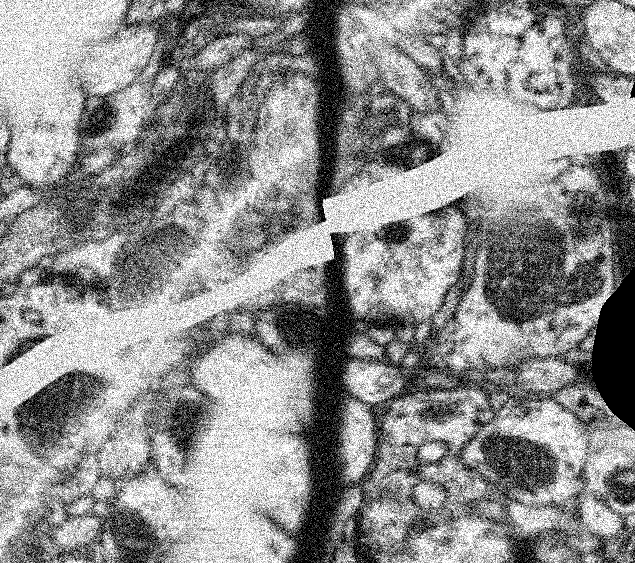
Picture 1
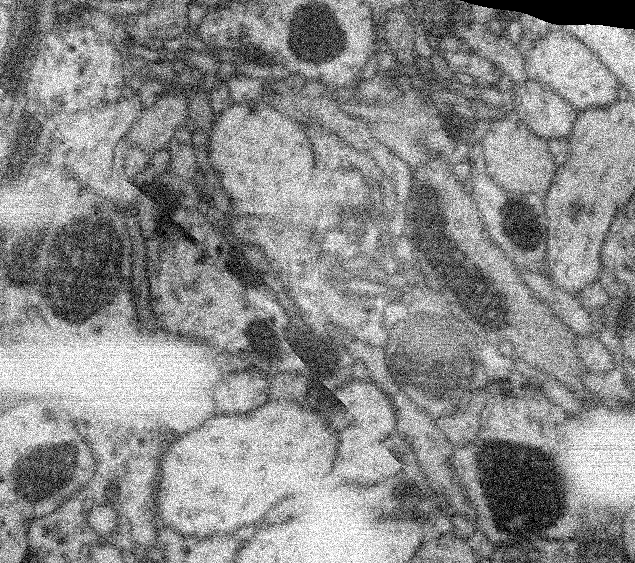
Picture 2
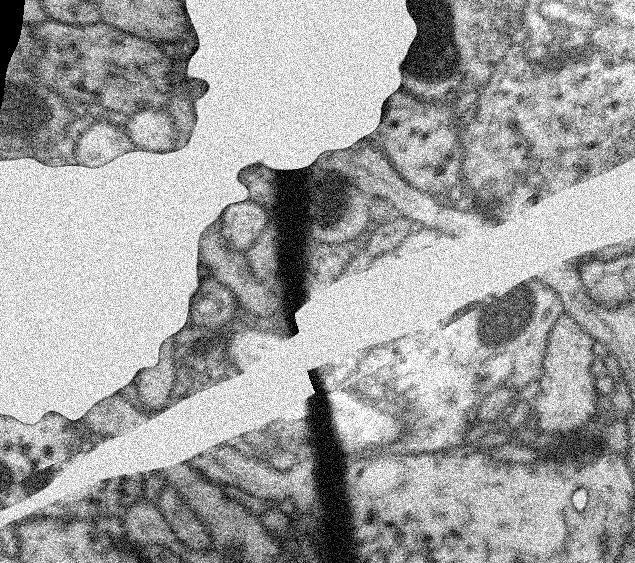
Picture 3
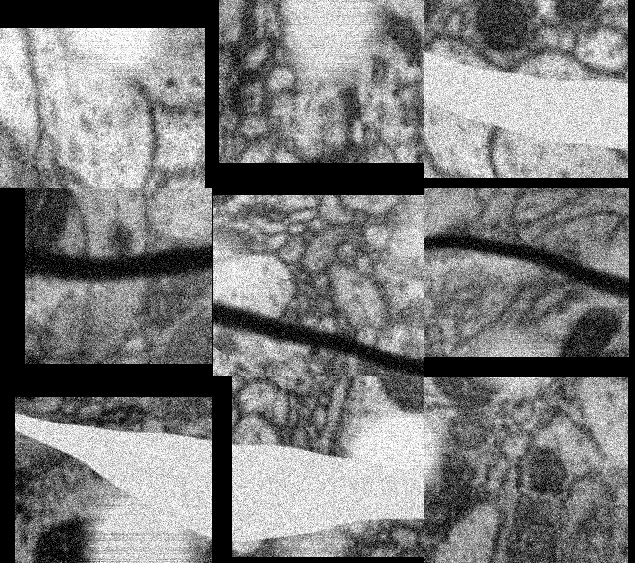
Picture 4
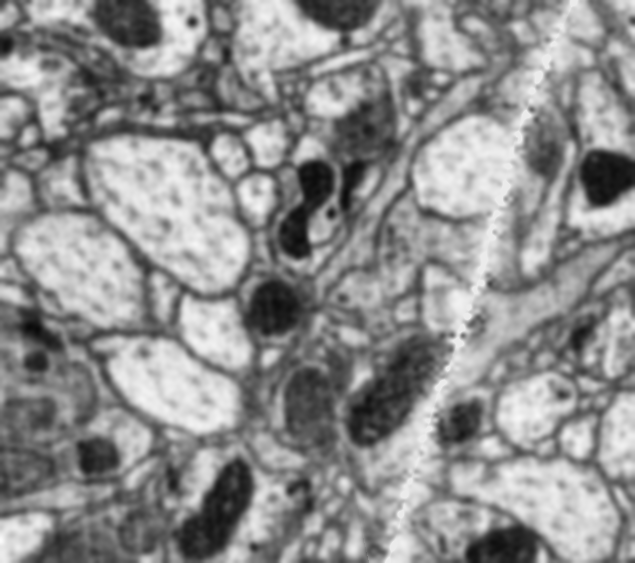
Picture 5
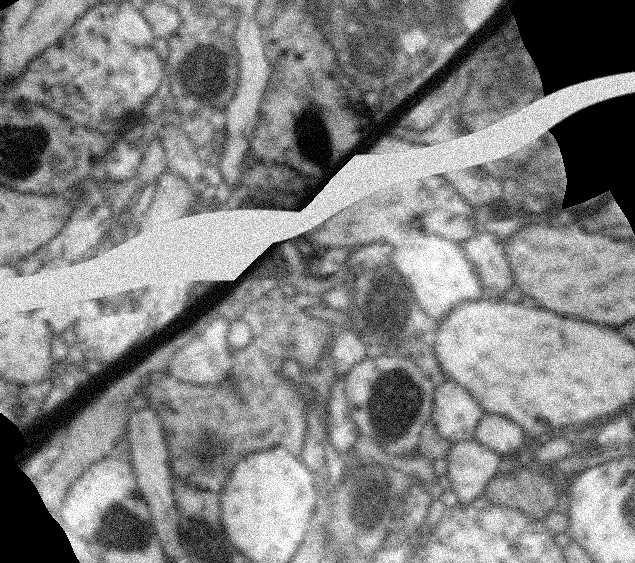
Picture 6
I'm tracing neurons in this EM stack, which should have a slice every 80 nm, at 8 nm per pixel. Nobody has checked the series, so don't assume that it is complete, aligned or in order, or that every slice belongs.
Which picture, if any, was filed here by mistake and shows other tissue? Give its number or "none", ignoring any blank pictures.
3

